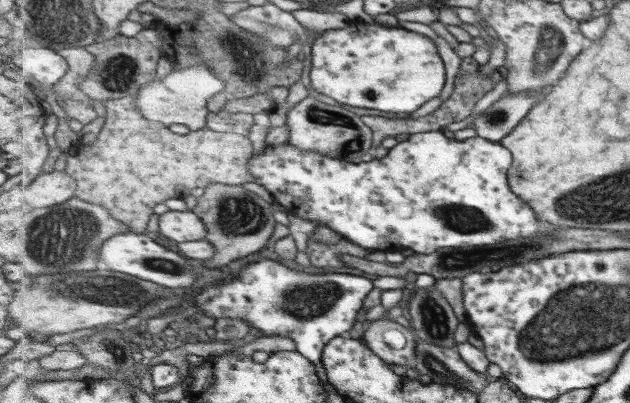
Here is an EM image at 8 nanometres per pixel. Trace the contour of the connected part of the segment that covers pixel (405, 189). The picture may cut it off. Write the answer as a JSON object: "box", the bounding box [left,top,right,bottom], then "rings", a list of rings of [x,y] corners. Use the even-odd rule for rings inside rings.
{"box":[250,131,561,254],"rings":[[[435,131],[435,132],[421,132],[419,134],[413,135],[413,138],[408,139],[409,142],[405,141],[403,144],[399,144],[397,148],[393,148],[391,150],[391,154],[387,156],[387,158],[383,158],[383,160],[373,160],[373,162],[363,162],[363,164],[355,163],[353,162],[347,162],[347,160],[339,160],[338,158],[329,156],[328,154],[323,154],[322,152],[317,151],[308,151],[303,150],[302,148],[299,148],[298,146],[295,146],[291,143],[285,143],[280,145],[269,145],[267,144],[267,147],[263,151],[262,154],[257,154],[253,158],[253,163],[251,163],[250,169],[251,172],[254,173],[254,177],[256,178],[256,182],[260,185],[263,185],[270,193],[273,194],[273,197],[275,200],[277,200],[281,205],[283,205],[287,211],[291,212],[292,215],[298,216],[302,219],[307,219],[310,221],[313,221],[318,224],[328,224],[333,230],[336,230],[337,232],[340,232],[344,237],[351,239],[353,242],[357,243],[358,245],[361,245],[364,248],[369,248],[370,250],[377,250],[377,251],[384,251],[385,253],[389,251],[401,251],[401,248],[411,248],[413,251],[417,253],[423,253],[423,254],[431,254],[433,252],[437,252],[439,248],[461,248],[463,246],[485,246],[485,245],[496,245],[500,242],[503,242],[504,240],[515,240],[515,239],[529,239],[533,238],[533,236],[551,236],[553,231],[556,231],[557,229],[561,229],[561,227],[557,228],[547,228],[547,224],[545,222],[541,222],[539,218],[537,218],[537,212],[527,204],[527,202],[523,202],[517,194],[515,194],[514,190],[511,190],[511,186],[509,186],[509,180],[510,180],[510,170],[512,169],[511,166],[513,166],[513,154],[514,152],[510,148],[505,148],[506,145],[501,143],[496,143],[495,141],[489,140],[487,137],[482,137],[477,135],[476,137],[471,137],[467,139],[466,141],[459,141],[455,138],[447,138],[443,132]]]}

